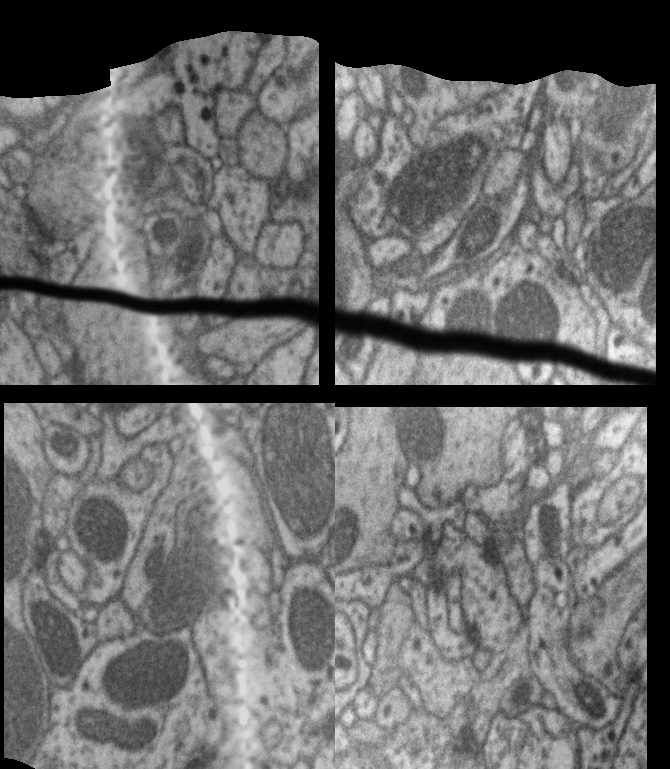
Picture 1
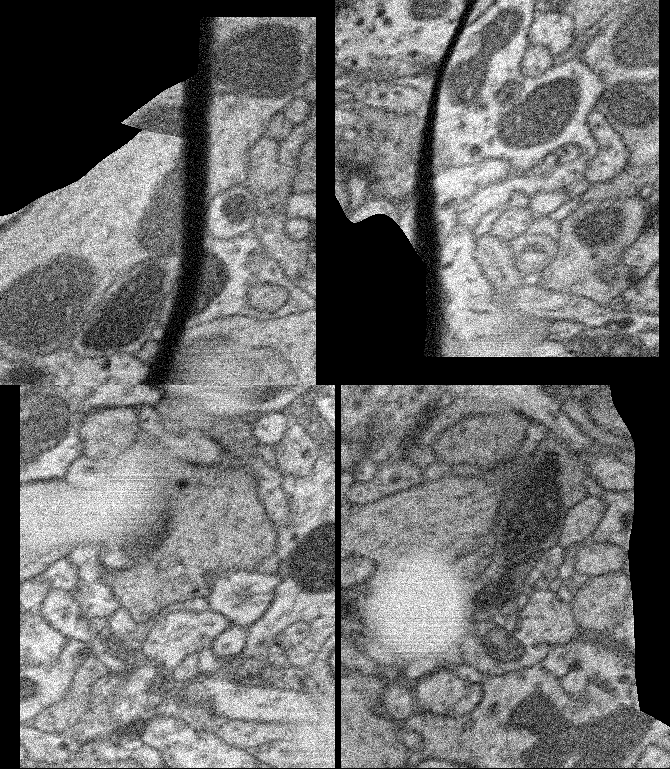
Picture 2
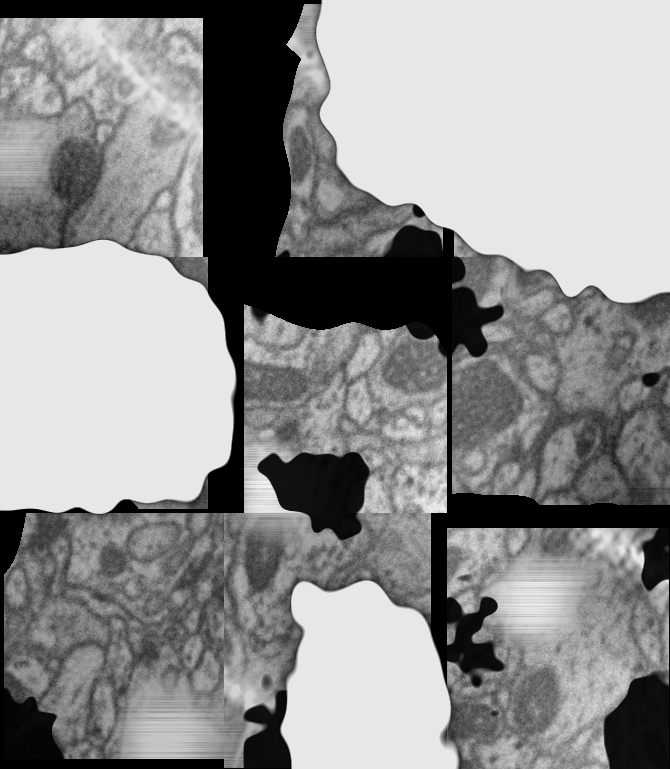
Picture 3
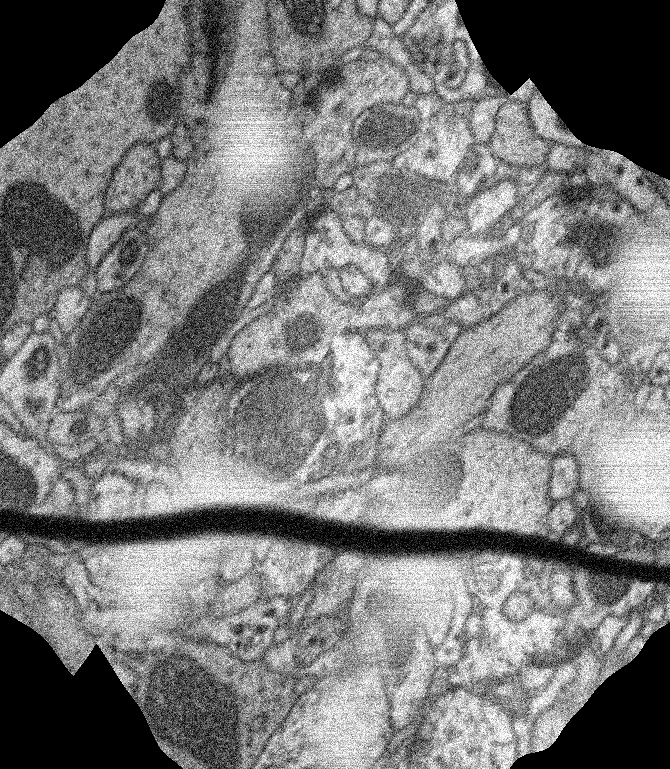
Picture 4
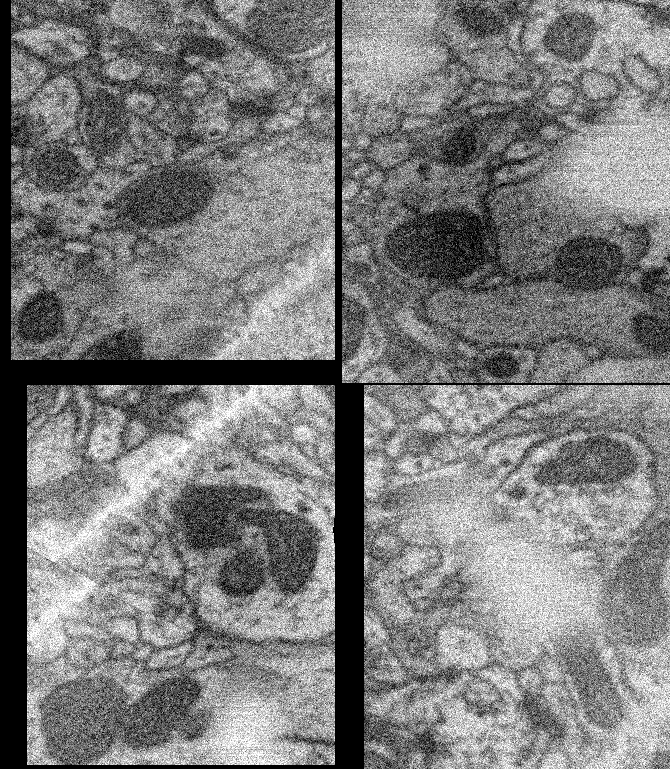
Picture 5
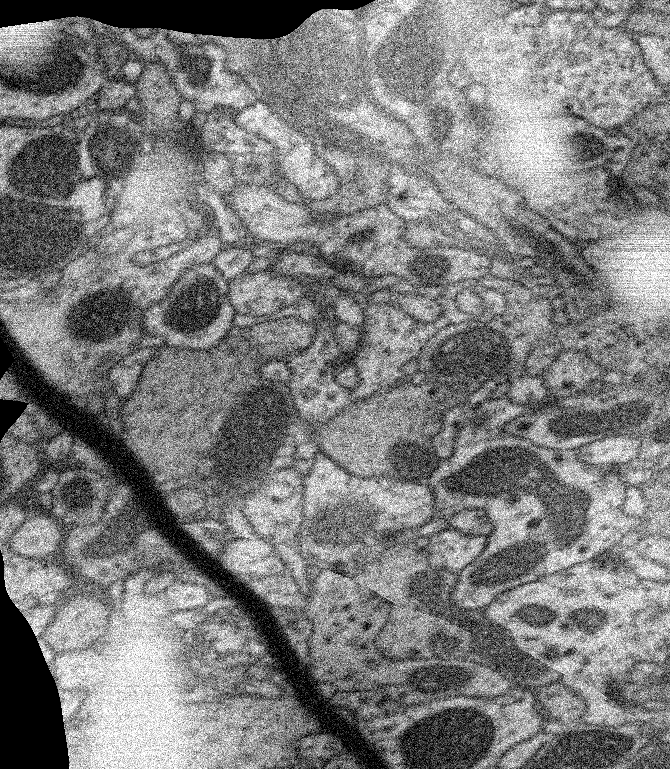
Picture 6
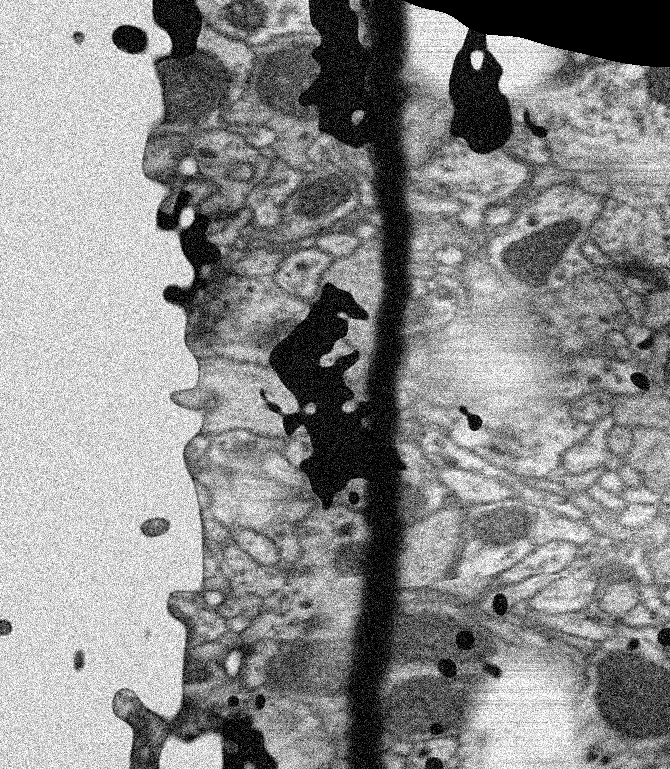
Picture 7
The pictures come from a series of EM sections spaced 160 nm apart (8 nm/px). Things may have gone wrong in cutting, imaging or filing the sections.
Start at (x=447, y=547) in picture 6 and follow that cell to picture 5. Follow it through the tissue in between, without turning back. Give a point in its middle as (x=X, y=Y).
(x=105, y=443)

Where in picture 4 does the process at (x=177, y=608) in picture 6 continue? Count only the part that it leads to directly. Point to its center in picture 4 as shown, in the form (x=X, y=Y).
(x=441, y=152)

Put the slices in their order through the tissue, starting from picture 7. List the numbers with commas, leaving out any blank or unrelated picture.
7, 4, 5, 3, 1, 2, 6

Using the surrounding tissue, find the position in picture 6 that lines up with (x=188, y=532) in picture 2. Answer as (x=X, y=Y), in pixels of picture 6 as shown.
(x=231, y=382)

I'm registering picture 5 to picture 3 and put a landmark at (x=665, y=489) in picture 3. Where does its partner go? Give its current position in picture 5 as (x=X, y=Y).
(x=41, y=146)

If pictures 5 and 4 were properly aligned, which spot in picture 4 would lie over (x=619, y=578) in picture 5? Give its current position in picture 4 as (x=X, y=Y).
(x=231, y=717)

